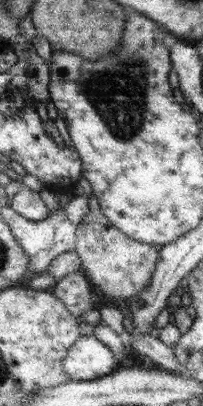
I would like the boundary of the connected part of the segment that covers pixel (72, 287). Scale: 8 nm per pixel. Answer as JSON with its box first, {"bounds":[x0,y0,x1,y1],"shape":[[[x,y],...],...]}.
{"bounds":[51,271,96,335],"shape":[[[78,271],[68,274],[68,277],[57,281],[51,288],[54,295],[60,298],[72,312],[74,318],[81,327],[81,333],[84,335],[95,335],[96,327],[90,324],[84,324],[80,321],[80,316],[88,310],[96,310],[92,302],[92,286],[90,280],[86,277],[84,271]]]}

